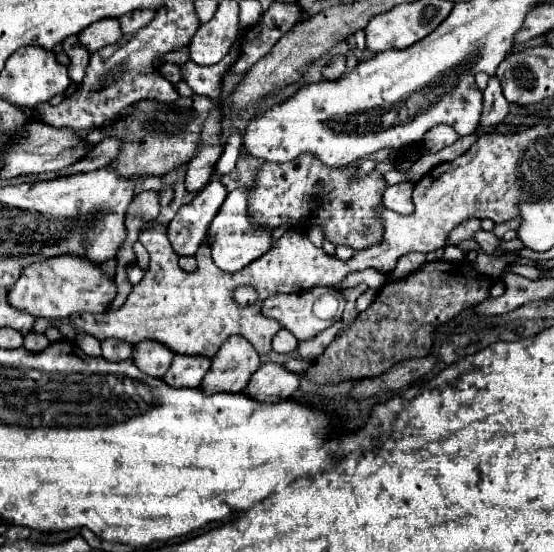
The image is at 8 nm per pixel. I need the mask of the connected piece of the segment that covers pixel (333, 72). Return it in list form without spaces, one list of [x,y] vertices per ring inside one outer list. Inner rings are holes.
[[[339,57],[335,61],[331,61],[329,65],[323,67],[323,79],[329,79],[329,81],[335,81],[339,79],[343,73],[345,73],[345,57]]]

